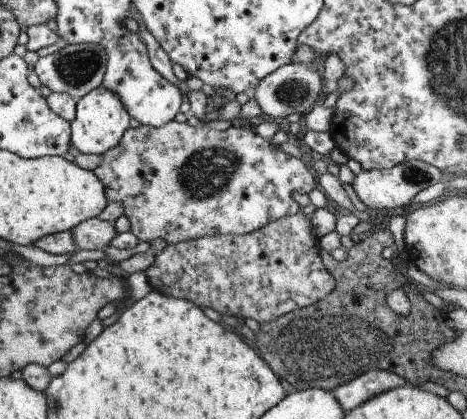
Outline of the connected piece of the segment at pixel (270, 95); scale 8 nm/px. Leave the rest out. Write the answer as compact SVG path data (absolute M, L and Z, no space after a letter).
M290 61L266 75L250 91L250 95L255 98L261 113L265 113L273 119L283 119L291 113L304 115L313 105L316 105L322 99L323 81L317 74L317 70L309 64L300 64L296 61Z

